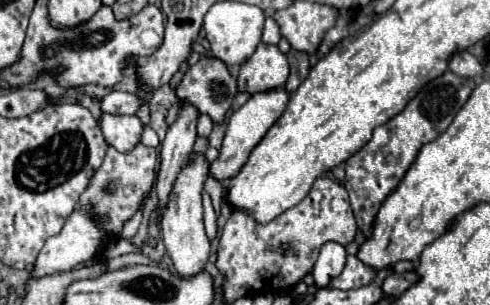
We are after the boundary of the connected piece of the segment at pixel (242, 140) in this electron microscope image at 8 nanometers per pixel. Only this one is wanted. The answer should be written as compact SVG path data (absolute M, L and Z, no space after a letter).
M285 90L259 92L259 94L251 96L245 106L241 106L241 108L237 108L233 112L233 116L229 118L229 124L227 124L227 132L225 132L225 138L223 138L223 146L219 150L219 158L215 162L211 162L211 166L209 166L209 172L211 172L211 176L215 180L227 182L227 180L231 180L245 166L251 150L261 142L261 138L267 134L267 130L283 114L283 110L287 106L287 100L289 100L289 94Z

